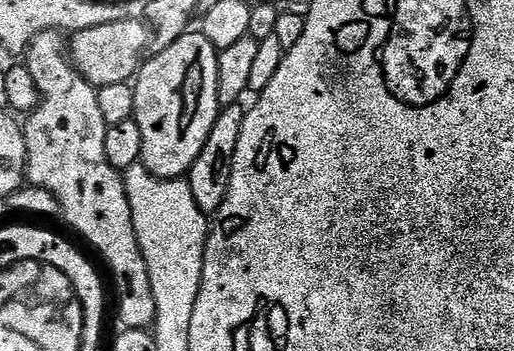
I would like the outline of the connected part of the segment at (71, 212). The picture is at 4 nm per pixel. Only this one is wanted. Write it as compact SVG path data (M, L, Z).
M41 31L39 35L35 35L29 47L24 52L24 66L32 73L32 78L36 81L36 89L38 90L38 107L36 110L29 112L28 118L25 120L26 140L28 141L28 163L26 165L26 178L29 186L43 187L48 193L52 193L58 202L58 209L61 218L66 218L66 223L78 235L83 235L100 254L106 258L106 263L110 266L110 271L114 274L114 295L118 298L118 319L122 322L123 328L131 331L140 331L143 329L153 328L154 318L156 317L156 297L152 297L152 281L148 277L148 265L144 261L144 253L138 244L136 237L136 229L132 225L132 209L128 205L128 193L126 186L122 180L123 172L117 171L108 161L108 155L104 153L104 137L106 136L106 122L100 113L100 101L98 100L98 88L93 87L89 81L85 80L80 72L74 68L68 58L68 39L63 32Z

